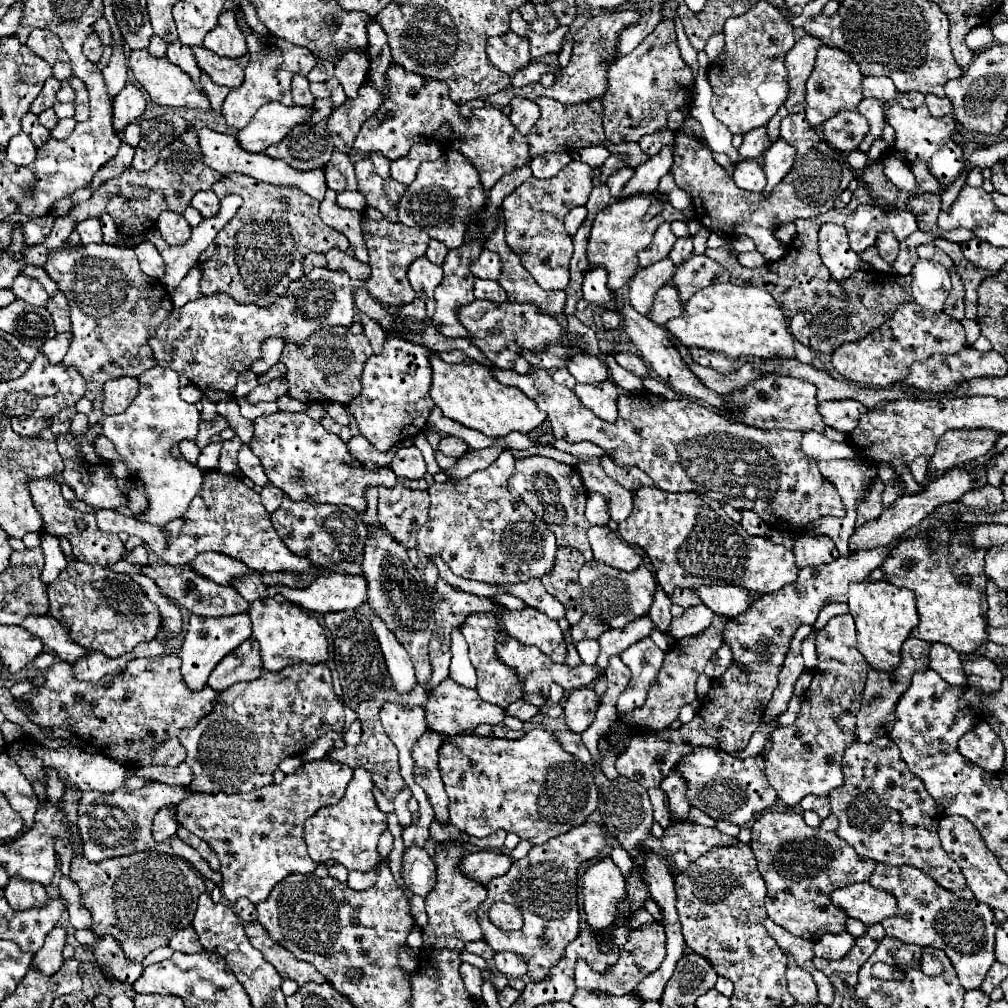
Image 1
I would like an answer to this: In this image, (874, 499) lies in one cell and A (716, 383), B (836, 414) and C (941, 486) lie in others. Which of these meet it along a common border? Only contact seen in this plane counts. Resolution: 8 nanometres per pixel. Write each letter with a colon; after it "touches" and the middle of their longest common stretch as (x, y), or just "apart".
A: apart
B: apart
C: touches (871, 520)

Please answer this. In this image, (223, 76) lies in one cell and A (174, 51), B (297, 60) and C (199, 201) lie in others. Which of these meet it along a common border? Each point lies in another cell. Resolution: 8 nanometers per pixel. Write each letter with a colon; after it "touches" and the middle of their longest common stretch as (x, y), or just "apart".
A: touches (195, 60)
B: touches (243, 72)
C: apart

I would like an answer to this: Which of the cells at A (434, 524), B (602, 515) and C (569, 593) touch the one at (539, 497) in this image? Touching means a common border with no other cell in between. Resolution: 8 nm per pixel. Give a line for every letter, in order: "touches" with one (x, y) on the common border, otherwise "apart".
A: touches (529, 507)
B: touches (584, 511)
C: touches (576, 549)

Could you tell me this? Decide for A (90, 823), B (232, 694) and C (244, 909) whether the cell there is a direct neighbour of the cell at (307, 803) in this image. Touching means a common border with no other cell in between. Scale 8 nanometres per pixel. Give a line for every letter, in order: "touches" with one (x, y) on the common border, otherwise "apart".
A: touches (182, 800)
B: touches (232, 792)
C: touches (245, 898)

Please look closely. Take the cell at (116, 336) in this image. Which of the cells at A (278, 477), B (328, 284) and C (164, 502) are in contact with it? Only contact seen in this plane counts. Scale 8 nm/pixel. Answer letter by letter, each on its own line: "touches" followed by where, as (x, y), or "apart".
A: apart
B: touches (154, 334)
C: touches (146, 370)

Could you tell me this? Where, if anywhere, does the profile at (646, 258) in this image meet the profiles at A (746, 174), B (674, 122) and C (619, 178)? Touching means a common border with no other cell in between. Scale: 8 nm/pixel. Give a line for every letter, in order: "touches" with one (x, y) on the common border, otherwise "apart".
A: apart
B: apart
C: apart

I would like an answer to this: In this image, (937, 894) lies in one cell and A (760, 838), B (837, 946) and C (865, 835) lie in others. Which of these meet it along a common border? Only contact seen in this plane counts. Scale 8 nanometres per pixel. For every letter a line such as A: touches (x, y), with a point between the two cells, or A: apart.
A: touches (871, 872)
B: apart
C: touches (927, 876)

